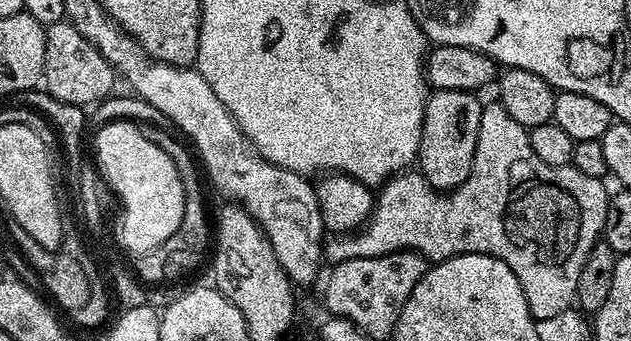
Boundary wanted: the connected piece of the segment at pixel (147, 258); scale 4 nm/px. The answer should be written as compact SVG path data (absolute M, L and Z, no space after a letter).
M148 124L143 125L142 131L146 134L146 138L150 138L150 142L154 142L154 146L161 148L174 162L184 191L184 209L182 210L182 222L178 222L178 230L174 230L174 234L170 234L170 238L166 238L166 242L162 242L162 246L154 246L154 250L143 252L140 256L135 257L135 275L148 286L164 284L167 280L180 280L183 276L190 275L203 260L205 263L210 252L210 220L208 224L208 212L204 209L204 192L200 189L201 173L198 171L197 161L194 159L193 153L167 127L164 128L159 128L156 124Z

